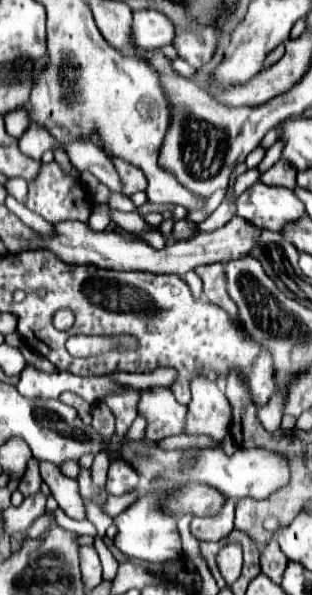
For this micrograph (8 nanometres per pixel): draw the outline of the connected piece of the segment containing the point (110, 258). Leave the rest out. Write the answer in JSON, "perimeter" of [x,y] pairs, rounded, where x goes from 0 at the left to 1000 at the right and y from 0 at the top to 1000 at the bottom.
{"perimeter":[[[747,363],[721,380],[683,390],[644,390],[638,397],[625,397],[625,403],[548,407],[516,420],[497,420],[433,397],[401,397],[375,390],[292,390],[266,373],[196,373],[183,376],[183,397],[170,403],[138,403],[119,417],[163,420],[221,444],[298,444],[356,454],[452,454],[497,461],[593,461],[651,444],[753,437],[798,427],[817,403],[830,403],[830,390],[830,383],[792,376],[772,363]]]}

